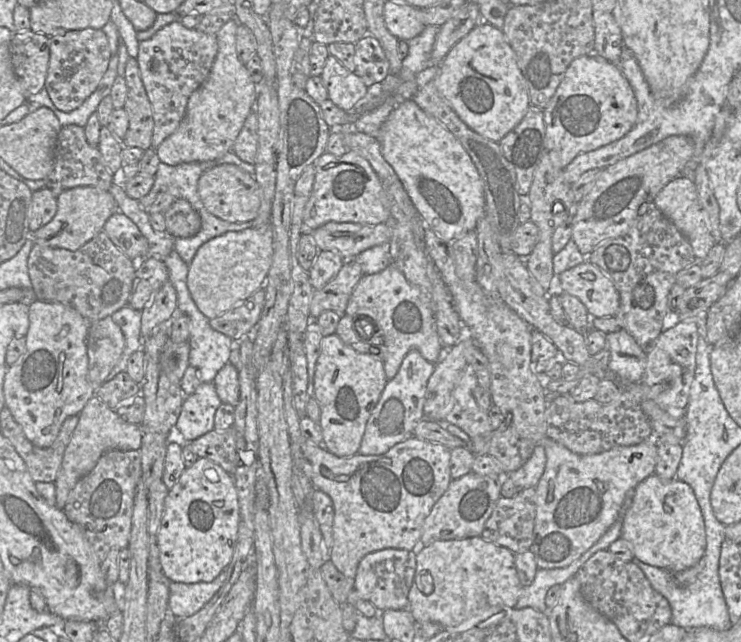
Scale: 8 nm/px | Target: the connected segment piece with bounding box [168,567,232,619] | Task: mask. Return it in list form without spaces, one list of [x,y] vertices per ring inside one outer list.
[[[226,567],[213,581],[193,584],[171,582],[169,584],[168,607],[177,619],[198,612],[226,583],[232,573]]]

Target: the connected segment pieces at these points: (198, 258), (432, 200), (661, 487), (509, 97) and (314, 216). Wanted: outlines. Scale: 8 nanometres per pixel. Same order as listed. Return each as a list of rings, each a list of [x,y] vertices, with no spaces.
[[[271,225],[228,231],[202,244],[188,264],[187,287],[198,310],[209,320],[219,317],[263,288],[274,253]]]
[[[413,100],[401,102],[379,129],[381,153],[393,168],[426,226],[445,242],[475,230],[485,213],[483,183],[459,140]]]
[[[649,476],[633,490],[633,500],[623,517],[621,538],[629,543],[636,559],[644,564],[678,573],[695,566],[703,557],[706,535],[703,515],[692,488],[677,479],[662,480]]]
[[[484,20],[456,43],[440,63],[435,86],[468,127],[496,142],[521,122],[531,105],[513,48],[502,29]]]
[[[348,149],[343,156],[325,151],[314,163],[313,189],[305,206],[303,222],[307,229],[317,229],[328,222],[377,225],[390,215],[392,199],[383,188],[369,162]]]

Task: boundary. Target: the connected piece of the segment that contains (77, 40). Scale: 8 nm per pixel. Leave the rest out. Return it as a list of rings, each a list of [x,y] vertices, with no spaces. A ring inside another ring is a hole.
[[[101,29],[70,30],[49,37],[50,59],[45,89],[56,108],[69,112],[80,107],[98,88],[111,58],[108,38]]]

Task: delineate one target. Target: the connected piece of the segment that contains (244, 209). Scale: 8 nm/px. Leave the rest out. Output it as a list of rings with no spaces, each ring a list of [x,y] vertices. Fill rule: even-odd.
[[[219,164],[205,171],[198,182],[198,193],[208,212],[229,222],[256,219],[262,202],[262,191],[255,177],[234,164]]]

